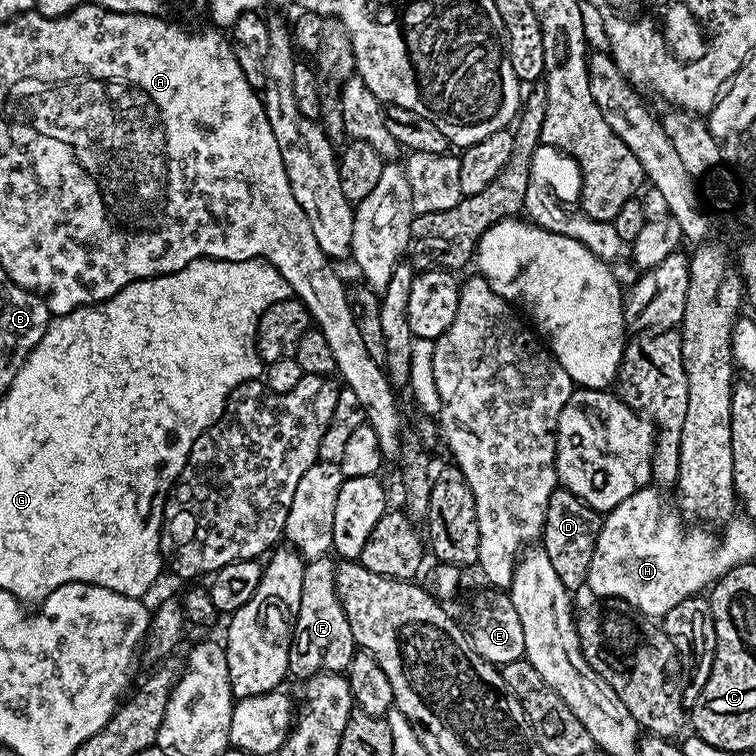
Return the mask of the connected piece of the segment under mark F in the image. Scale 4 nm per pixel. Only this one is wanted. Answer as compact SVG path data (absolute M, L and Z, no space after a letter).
M328 556L317 560L309 560L304 565L302 574L302 602L298 602L296 625L292 628L292 645L288 655L288 670L294 677L307 678L317 676L320 672L343 673L350 666L350 662L357 652L356 639L350 630L350 622L346 622L346 610L342 610L342 602L336 593L334 570L336 564Z

